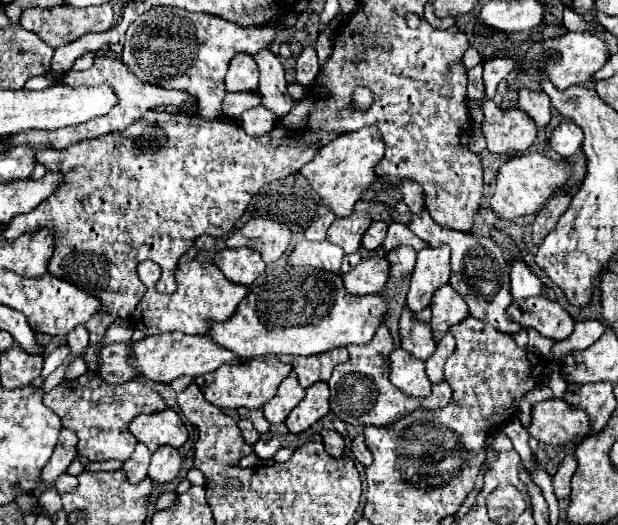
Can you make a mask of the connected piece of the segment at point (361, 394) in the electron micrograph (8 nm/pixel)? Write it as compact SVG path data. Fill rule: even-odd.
M382 324L376 330L374 338L368 344L364 344L364 346L350 344L348 346L348 352L350 352L348 362L336 366L332 372L332 378L330 378L330 408L340 420L344 420L346 424L354 424L354 426L358 426L358 424L388 426L394 420L398 420L400 416L410 414L414 410L414 398L404 396L390 382L388 356L393 348L393 339L386 324Z

